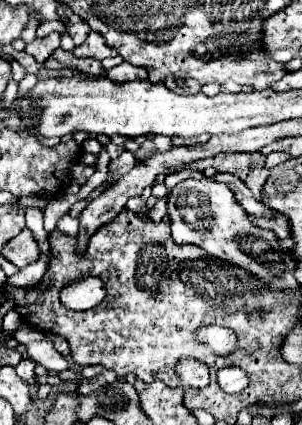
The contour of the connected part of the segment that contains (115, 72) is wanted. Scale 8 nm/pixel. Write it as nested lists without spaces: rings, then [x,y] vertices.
[[[122,63],[118,67],[112,67],[106,73],[106,77],[110,77],[110,81],[114,81],[116,85],[122,85],[122,83],[130,83],[136,79],[148,79],[148,71],[142,67],[134,67],[130,63]]]

